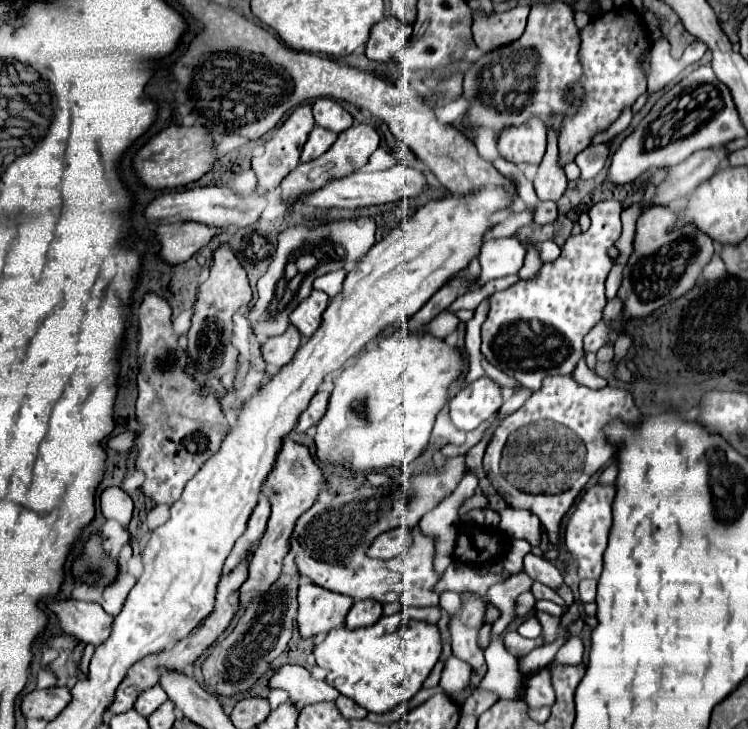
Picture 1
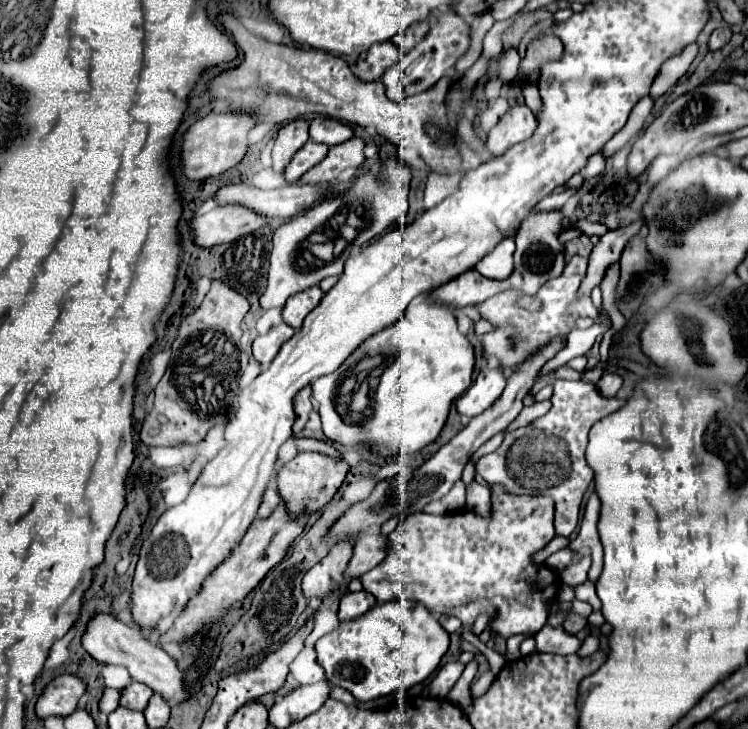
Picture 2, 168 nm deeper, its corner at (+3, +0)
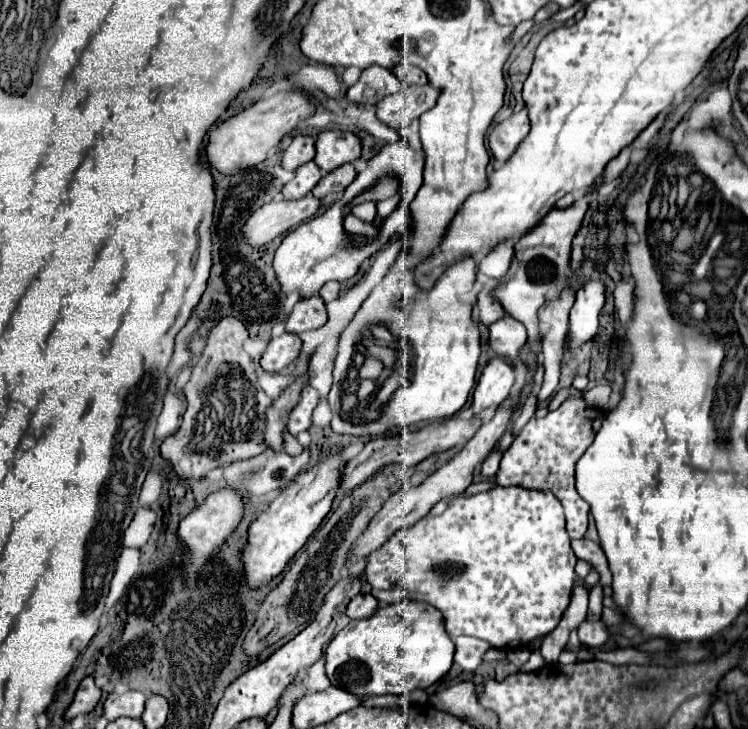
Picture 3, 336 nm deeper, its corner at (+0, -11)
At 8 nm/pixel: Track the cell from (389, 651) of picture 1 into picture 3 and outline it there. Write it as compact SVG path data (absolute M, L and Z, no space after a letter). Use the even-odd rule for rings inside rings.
M359 594L347 604L351 622L325 648L325 668L331 684L357 696L379 696L407 694L441 680L451 670L455 654L455 644L445 632L441 612L427 602L411 598L381 608L377 606L377 600L369 594Z

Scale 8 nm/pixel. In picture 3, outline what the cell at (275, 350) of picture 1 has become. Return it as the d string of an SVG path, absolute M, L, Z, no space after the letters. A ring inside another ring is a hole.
M281 334L279 338L273 338L261 358L261 366L267 372L279 372L287 368L301 352L301 340L297 334Z

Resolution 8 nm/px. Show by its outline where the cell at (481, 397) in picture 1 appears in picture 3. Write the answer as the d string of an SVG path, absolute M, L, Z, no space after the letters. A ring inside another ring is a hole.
M491 358L483 368L475 392L473 392L473 412L481 414L489 406L501 404L513 388L515 368L509 366L505 358Z

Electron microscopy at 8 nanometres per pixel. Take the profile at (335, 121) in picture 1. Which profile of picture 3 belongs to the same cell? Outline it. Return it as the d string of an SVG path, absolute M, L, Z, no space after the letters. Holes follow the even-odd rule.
M325 130L317 138L315 164L323 174L361 156L361 140L349 130Z

